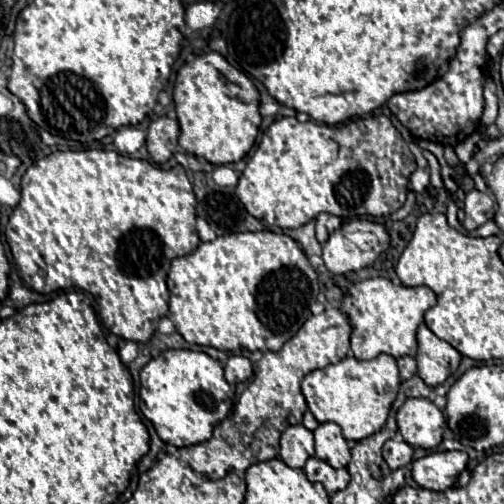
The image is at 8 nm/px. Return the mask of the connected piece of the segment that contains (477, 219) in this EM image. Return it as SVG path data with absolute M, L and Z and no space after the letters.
M471 190L465 194L465 220L463 226L467 232L479 228L481 224L485 224L487 220L491 220L495 216L495 200L479 190Z

